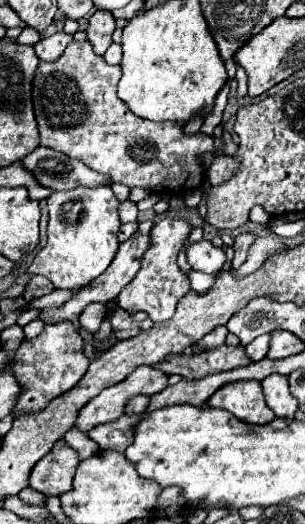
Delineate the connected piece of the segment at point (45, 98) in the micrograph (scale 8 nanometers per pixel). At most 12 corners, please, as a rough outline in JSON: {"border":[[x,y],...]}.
{"border":[[72,41],[32,81],[44,147],[114,183],[184,197],[208,135],[130,113]]}

